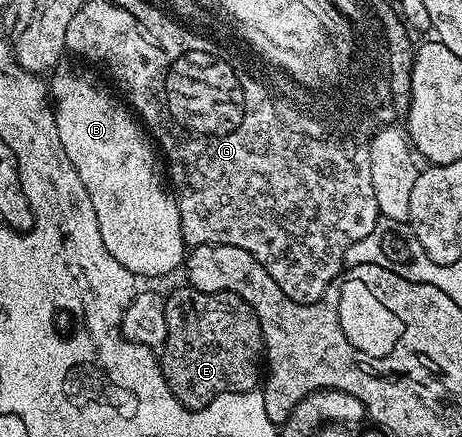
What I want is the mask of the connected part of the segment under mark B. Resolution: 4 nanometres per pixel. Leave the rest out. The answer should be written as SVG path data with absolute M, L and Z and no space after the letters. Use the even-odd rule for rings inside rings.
M60 71L52 76L53 83L51 79L51 106L55 125L59 141L63 141L63 153L71 157L71 165L75 165L79 181L83 181L91 197L91 205L95 205L95 217L103 245L115 261L143 279L161 277L176 268L178 270L184 264L187 248L183 241L177 201L163 178L163 163L154 140L147 134L136 114L112 90L104 91L73 71Z

